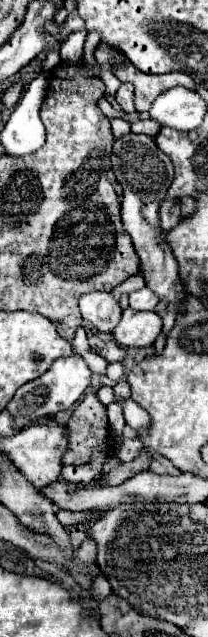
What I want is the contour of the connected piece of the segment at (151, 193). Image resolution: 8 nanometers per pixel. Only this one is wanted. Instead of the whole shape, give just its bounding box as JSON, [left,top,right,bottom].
[112,132,182,306]

